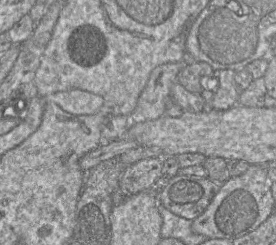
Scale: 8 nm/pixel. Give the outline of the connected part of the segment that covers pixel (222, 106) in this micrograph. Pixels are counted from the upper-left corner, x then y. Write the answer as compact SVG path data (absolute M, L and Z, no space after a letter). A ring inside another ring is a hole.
M216 70L203 82L203 91L200 95L207 109L227 110L238 104L240 93L235 87L235 72L234 70ZM214 77L218 80L218 87L207 86L207 81Z

